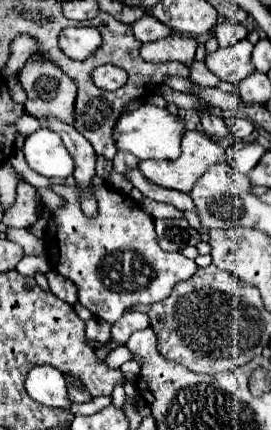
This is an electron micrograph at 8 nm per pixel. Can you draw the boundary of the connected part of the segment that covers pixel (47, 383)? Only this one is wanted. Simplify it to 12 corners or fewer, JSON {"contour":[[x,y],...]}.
{"contour":[[52,366],[26,376],[30,398],[62,410],[72,406],[64,376]]}

